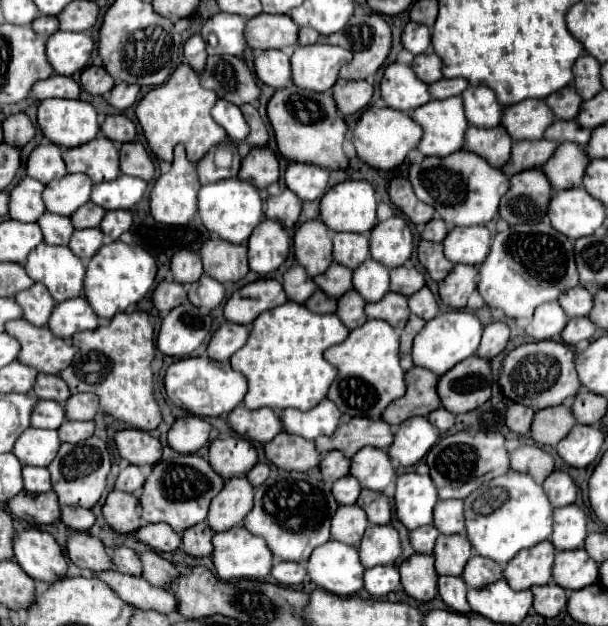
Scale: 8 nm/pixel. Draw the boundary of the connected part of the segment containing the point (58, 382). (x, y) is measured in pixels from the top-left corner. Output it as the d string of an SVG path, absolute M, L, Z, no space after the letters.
M43 373L37 375L37 381L35 381L33 391L35 391L35 395L39 399L51 399L51 401L57 401L61 405L71 395L69 389L67 389L67 383L59 375L43 375Z

